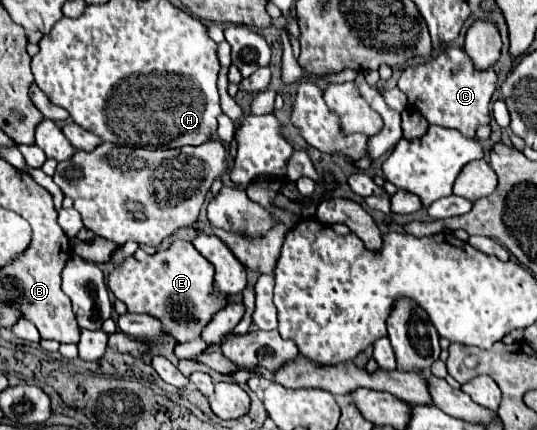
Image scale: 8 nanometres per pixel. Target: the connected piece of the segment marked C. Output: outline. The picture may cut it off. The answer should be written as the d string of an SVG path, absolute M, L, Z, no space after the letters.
M448 46L438 56L432 56L416 66L408 66L398 80L398 88L430 124L454 128L464 136L474 138L476 126L490 122L490 100L498 88L496 82L498 76L494 68L478 70L460 46Z

